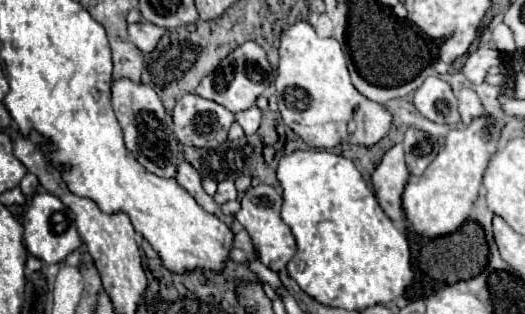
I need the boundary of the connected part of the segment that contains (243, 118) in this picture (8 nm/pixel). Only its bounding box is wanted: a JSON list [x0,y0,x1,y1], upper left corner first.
[236,106,262,136]

